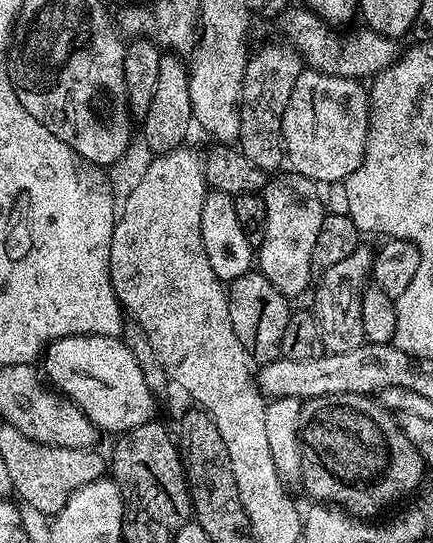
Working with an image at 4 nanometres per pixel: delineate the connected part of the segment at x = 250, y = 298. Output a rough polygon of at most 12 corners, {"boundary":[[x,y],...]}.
{"boundary":[[258,270],[230,281],[233,330],[252,361],[280,359],[292,301]]}

